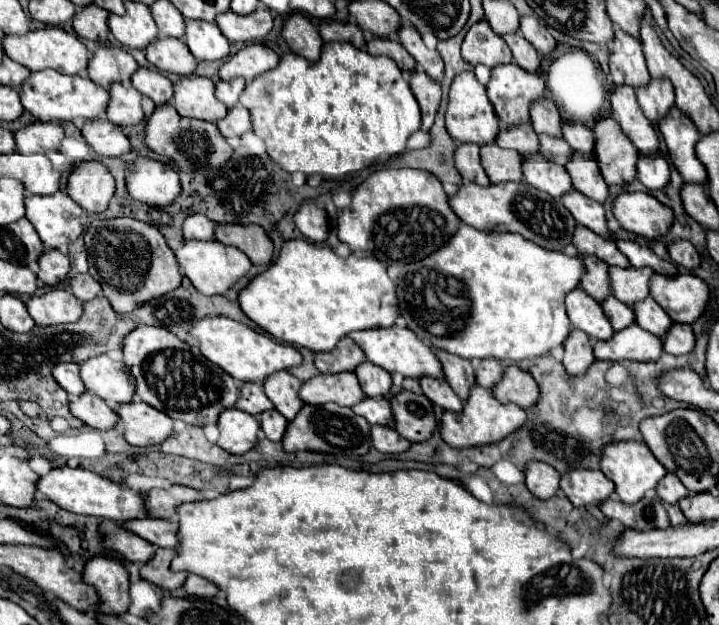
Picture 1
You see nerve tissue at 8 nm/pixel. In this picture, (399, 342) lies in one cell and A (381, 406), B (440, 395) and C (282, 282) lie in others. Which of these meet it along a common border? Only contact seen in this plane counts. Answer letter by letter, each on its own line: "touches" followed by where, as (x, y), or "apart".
A: apart
B: touches (430, 376)
C: touches (370, 328)

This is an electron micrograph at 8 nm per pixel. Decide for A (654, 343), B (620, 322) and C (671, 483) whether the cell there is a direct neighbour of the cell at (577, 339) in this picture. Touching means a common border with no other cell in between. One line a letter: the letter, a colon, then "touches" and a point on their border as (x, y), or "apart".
A: touches (592, 350)
B: apart
C: apart

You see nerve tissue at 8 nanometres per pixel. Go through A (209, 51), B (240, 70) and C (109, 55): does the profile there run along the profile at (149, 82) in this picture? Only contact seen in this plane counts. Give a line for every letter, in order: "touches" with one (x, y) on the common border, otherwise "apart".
A: apart
B: apart
C: touches (132, 74)

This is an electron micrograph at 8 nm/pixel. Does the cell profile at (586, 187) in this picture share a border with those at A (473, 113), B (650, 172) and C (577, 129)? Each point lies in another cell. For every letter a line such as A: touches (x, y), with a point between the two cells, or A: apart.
A: apart
B: apart
C: touches (581, 152)

